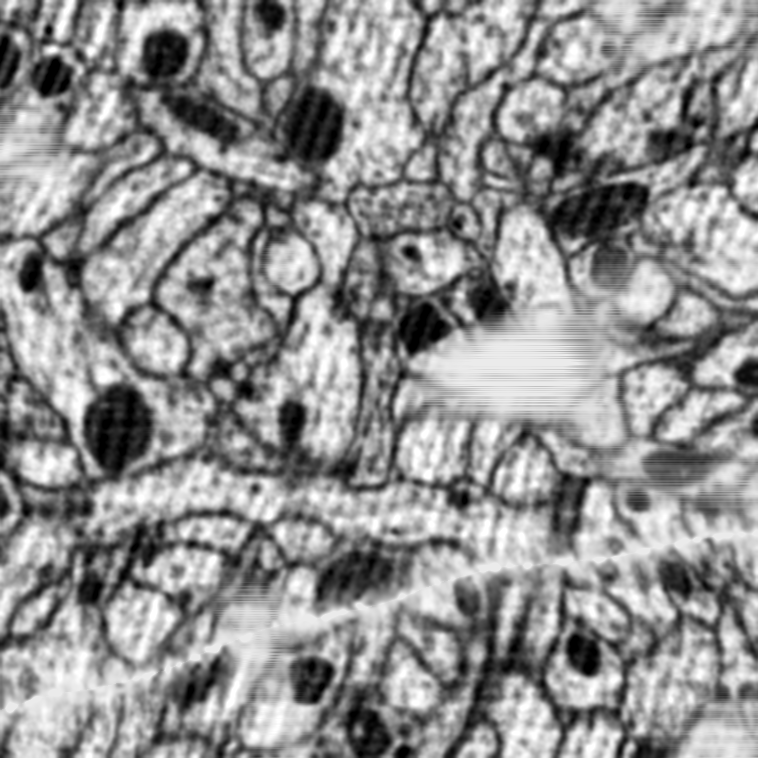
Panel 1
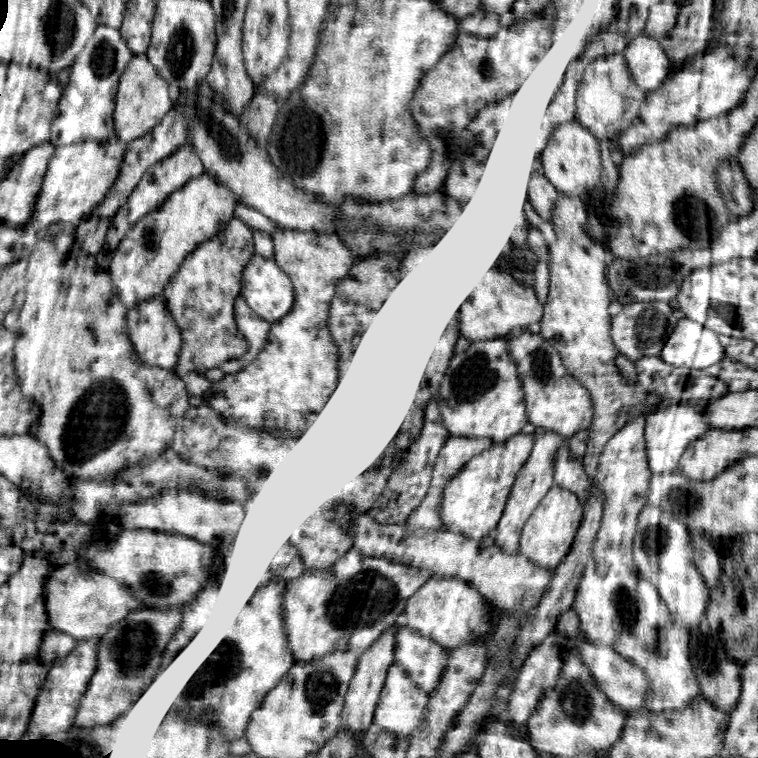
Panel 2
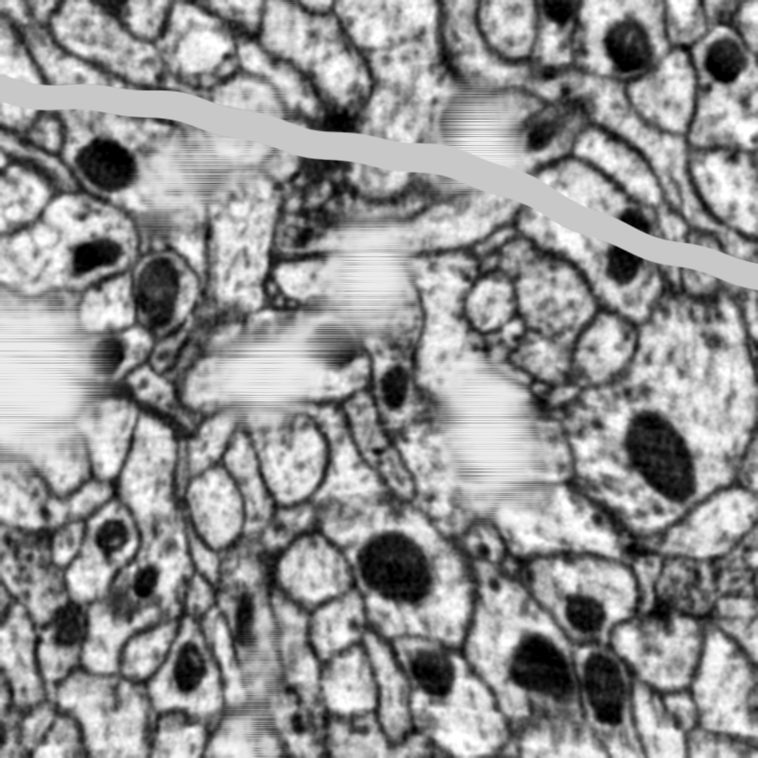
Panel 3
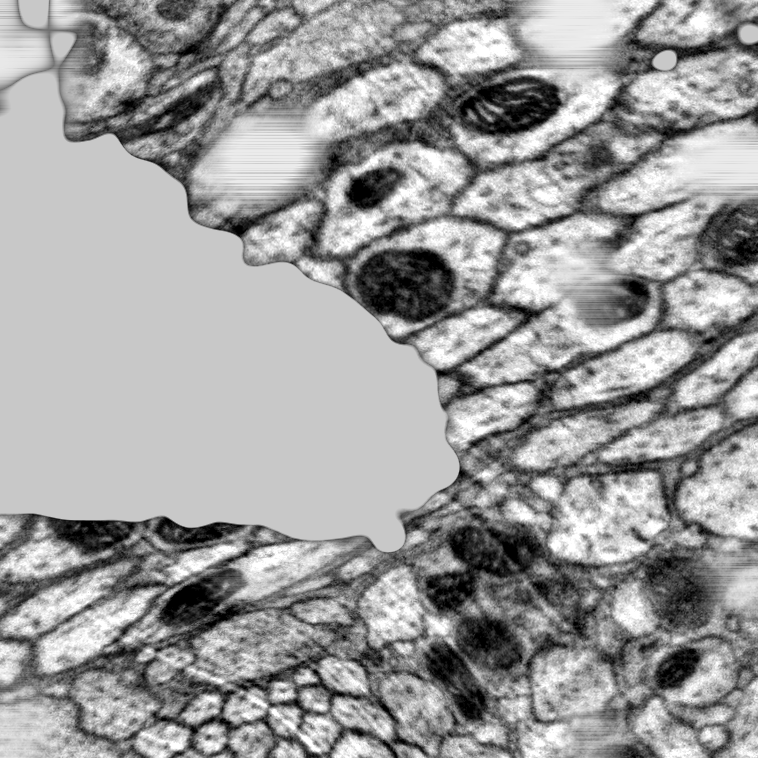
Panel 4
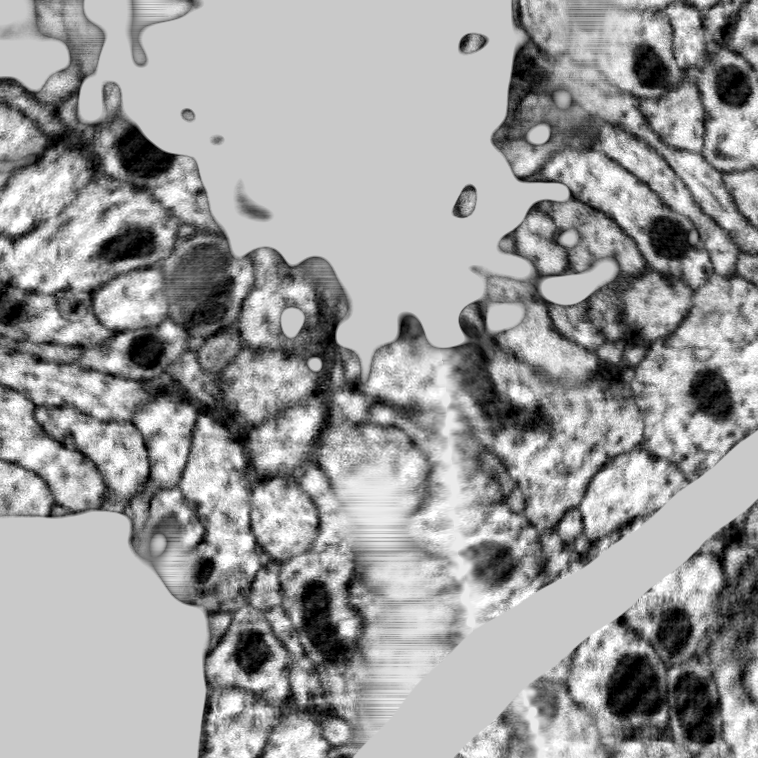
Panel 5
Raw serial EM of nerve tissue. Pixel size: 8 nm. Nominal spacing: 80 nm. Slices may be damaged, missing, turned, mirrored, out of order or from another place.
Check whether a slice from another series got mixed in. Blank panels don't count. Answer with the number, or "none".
4

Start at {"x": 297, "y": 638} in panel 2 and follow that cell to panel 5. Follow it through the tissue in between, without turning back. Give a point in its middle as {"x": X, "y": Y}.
{"x": 498, "y": 579}

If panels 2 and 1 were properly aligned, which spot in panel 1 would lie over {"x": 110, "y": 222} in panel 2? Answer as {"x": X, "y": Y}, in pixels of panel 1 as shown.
{"x": 74, "y": 237}

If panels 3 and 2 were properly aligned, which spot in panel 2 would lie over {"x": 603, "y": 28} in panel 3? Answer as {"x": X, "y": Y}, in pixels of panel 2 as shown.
{"x": 194, "y": 41}

